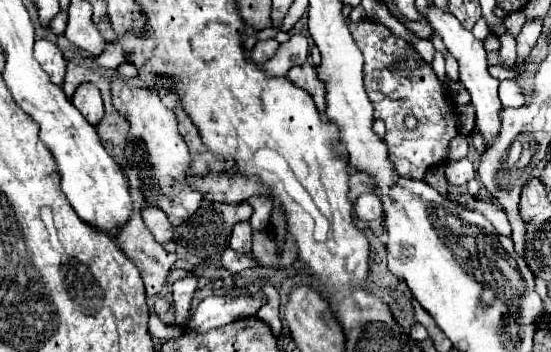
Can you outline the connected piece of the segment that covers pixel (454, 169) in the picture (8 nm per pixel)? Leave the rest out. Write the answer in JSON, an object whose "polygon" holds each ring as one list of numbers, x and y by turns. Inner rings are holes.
{"polygon":[[461,158,447,164,445,176,447,176,447,182,451,184,467,184,477,176,477,170,469,158]]}

